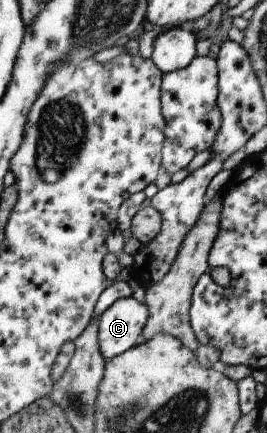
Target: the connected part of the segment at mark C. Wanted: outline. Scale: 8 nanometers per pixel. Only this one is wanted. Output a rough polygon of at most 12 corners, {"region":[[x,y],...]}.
{"region":[[131,295],[98,316],[105,360],[138,343],[148,309]]}

